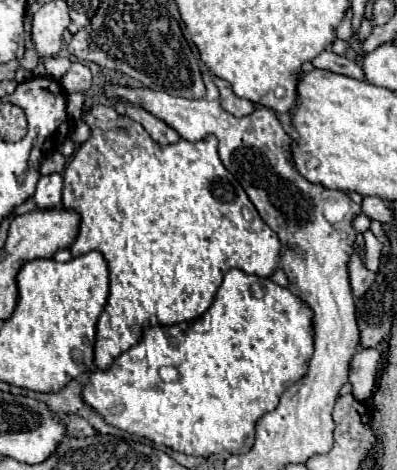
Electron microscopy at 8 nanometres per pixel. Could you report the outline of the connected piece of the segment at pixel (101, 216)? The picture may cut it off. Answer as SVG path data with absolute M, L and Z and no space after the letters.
M91 105L85 111L85 121L91 127L91 137L79 145L65 167L63 207L79 215L79 233L69 247L71 255L95 249L109 265L111 289L95 335L95 365L107 369L115 357L139 341L143 327L201 317L229 269L269 277L277 269L279 239L263 225L239 181L223 167L213 135L195 143L179 139L171 145L159 145L143 125L103 105Z

